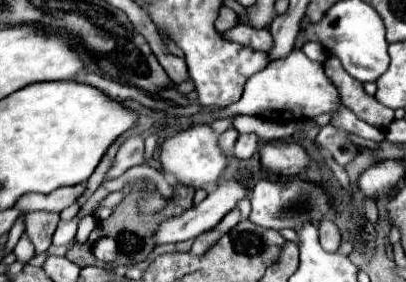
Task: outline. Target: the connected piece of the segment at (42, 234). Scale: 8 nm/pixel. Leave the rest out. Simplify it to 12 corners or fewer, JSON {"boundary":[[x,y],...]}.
{"boundary":[[25,214],[25,234],[35,254],[47,252],[59,214]]}

